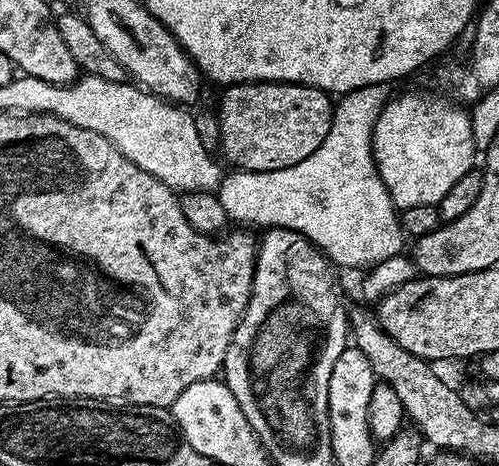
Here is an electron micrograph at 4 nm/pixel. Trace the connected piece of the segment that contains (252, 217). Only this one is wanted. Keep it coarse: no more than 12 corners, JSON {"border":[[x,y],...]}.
{"border":[[392,82],[343,93],[284,170],[227,171],[229,221],[302,233],[333,265],[403,251],[374,162]]}

